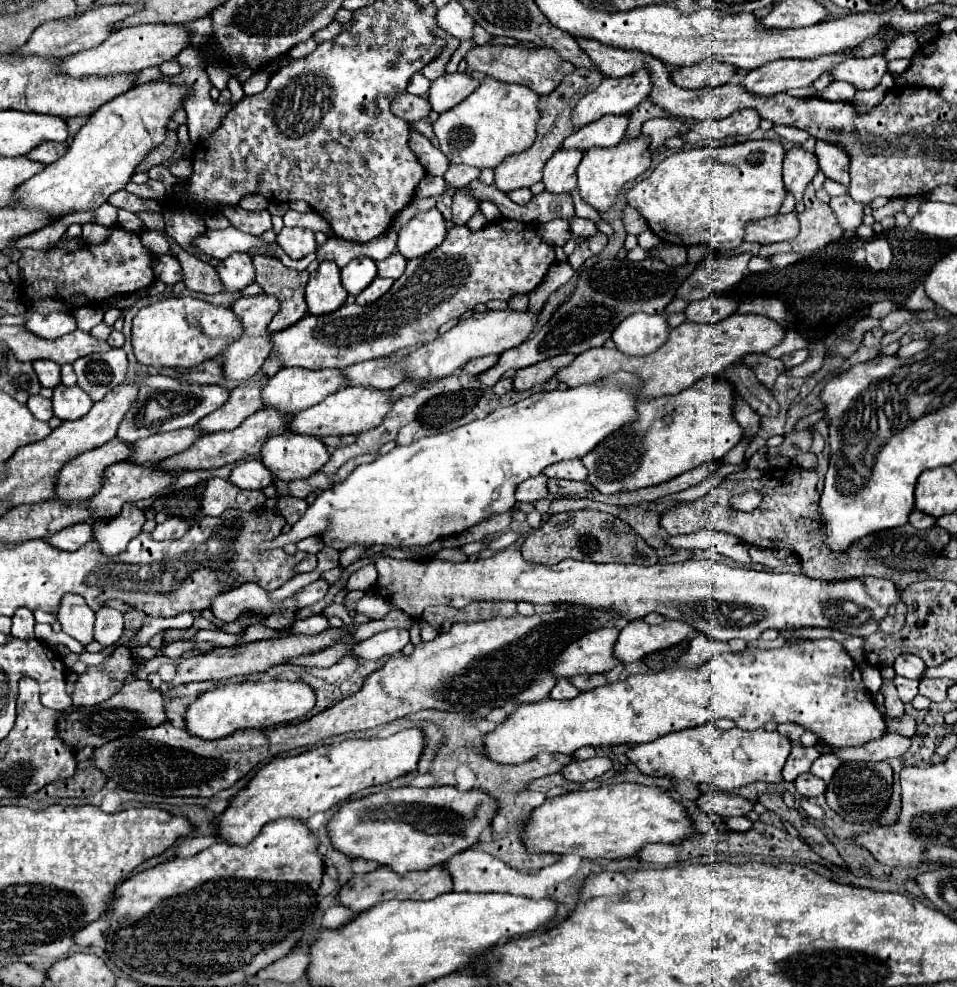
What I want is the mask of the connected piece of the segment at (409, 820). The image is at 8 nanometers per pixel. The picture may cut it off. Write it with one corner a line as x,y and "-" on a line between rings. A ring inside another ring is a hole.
454,786
388,788
370,794
366,798
346,802
328,822
328,836
332,846
350,858
364,858
368,862
378,862
380,866
388,866
398,874
406,874
412,870
428,870
476,844
480,832
486,826
490,826
494,814
496,814
496,800
492,800
488,794
480,790
460,792

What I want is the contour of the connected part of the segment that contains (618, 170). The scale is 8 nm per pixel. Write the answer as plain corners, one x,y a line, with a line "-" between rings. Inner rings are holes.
638,136
632,140
622,140
612,148
592,148
584,152
584,158
578,166
578,190
580,196
598,212
608,210
616,202
616,194
628,182
640,176
650,166
650,140

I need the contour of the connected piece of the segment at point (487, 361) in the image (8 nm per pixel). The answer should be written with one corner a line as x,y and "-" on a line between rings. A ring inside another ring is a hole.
488,354
488,356
480,356
480,358
472,358
462,370
464,372
468,372
468,374
472,374
472,376
478,376
478,374
482,374
484,370
488,370
488,368
492,368
494,364
498,362
498,356
496,354

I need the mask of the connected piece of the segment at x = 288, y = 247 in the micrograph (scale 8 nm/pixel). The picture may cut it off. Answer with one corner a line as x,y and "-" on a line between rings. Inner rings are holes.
284,228
278,238
276,238
278,246
294,260
304,258
306,254
316,250
316,240
314,240
314,232
306,230
306,228

